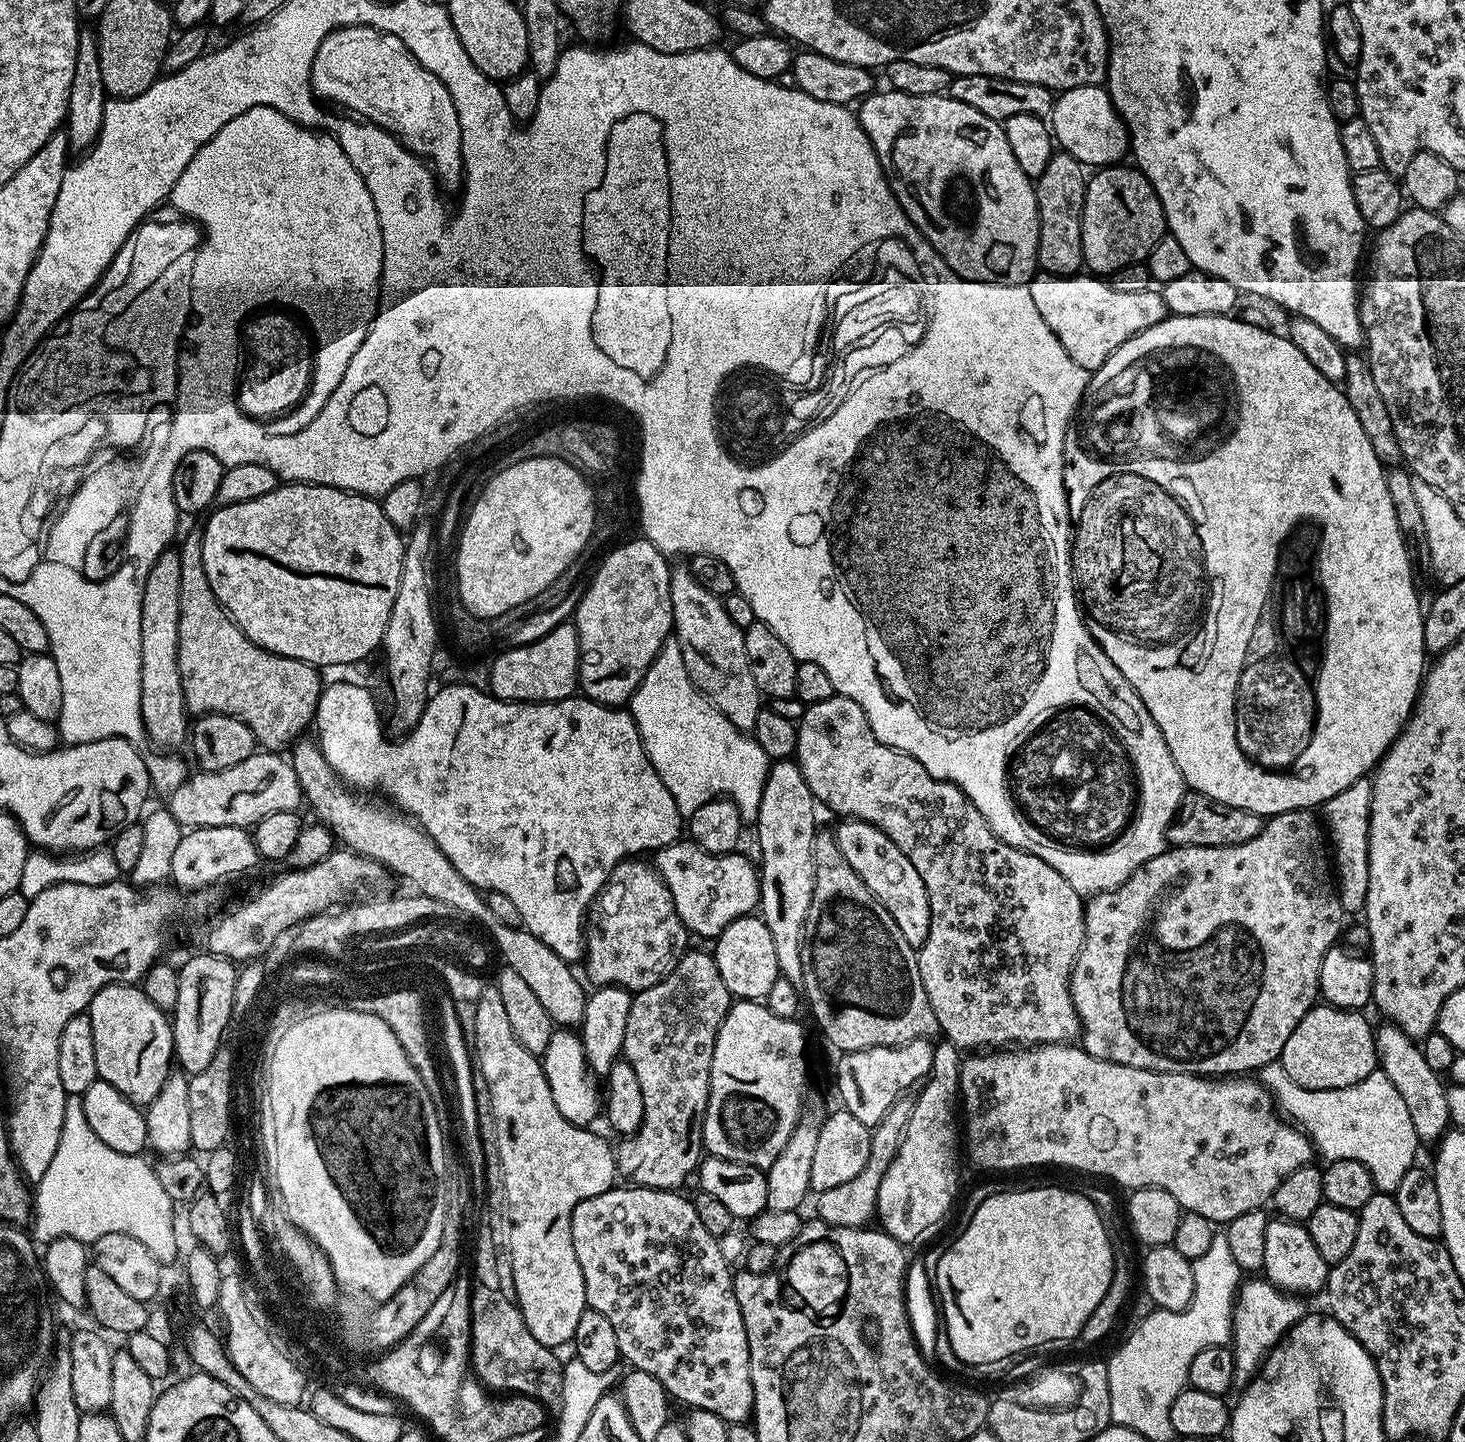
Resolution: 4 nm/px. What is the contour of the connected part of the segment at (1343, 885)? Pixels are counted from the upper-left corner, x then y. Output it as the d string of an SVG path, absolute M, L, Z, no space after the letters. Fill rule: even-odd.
M1365 778L1346 786L1342 794L1334 794L1322 806L1322 824L1330 841L1330 860L1334 865L1340 905L1345 913L1363 913L1366 902L1366 885L1370 882L1368 869L1368 835L1370 834L1370 802L1372 801L1372 782Z

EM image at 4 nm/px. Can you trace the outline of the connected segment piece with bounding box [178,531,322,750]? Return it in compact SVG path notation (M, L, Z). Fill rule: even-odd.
M199 531L192 532L184 540L184 545L179 545L178 551L182 558L182 610L180 611L180 621L178 622L178 670L182 674L182 690L186 698L186 706L189 713L192 714L207 714L210 712L217 712L218 714L226 714L227 716L236 716L242 722L246 722L246 726L250 726L250 730L254 734L257 745L264 750L284 750L282 748L295 745L297 741L305 735L304 732L313 727L316 718L316 707L320 701L320 694L322 691L322 683L320 684L321 669L314 664L307 664L301 660L294 658L286 658L274 654L270 650L260 648L250 638L246 638L246 634L241 628L232 620L228 611L220 605L218 598L214 594L214 590L210 586L210 578L206 578L206 566L202 566L202 546L200 541L202 539Z

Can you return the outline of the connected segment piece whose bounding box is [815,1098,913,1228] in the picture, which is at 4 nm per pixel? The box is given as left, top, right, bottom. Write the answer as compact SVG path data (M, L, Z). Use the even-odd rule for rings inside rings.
M908 1098L896 1100L890 1110L882 1118L882 1122L872 1129L872 1141L870 1142L870 1158L866 1158L866 1166L854 1178L848 1182L842 1182L834 1190L826 1190L819 1193L816 1199L815 1215L835 1228L863 1228L873 1223L876 1215L876 1199L878 1198L878 1186L882 1186L882 1178L886 1178L886 1170L890 1162L900 1149L900 1143L904 1141L904 1134L908 1130L913 1101Z

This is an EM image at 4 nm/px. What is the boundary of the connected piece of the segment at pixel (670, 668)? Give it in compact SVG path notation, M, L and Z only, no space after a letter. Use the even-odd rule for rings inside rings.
M669 638L660 648L650 670L646 670L642 682L636 687L636 693L632 695L630 711L638 726L638 734L644 753L648 755L649 765L656 771L658 778L666 782L666 790L670 790L670 798L674 798L674 806L678 806L681 817L692 816L698 806L705 805L710 800L727 798L738 806L739 813L746 822L755 821L770 767L768 755L749 733L736 729L697 690L688 677L686 662L682 662L682 650L679 649L677 639Z

